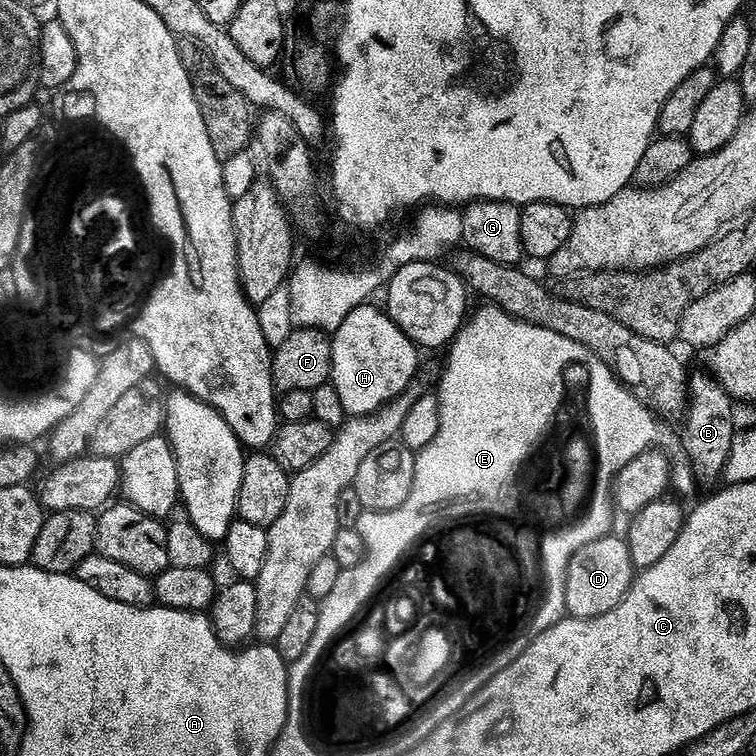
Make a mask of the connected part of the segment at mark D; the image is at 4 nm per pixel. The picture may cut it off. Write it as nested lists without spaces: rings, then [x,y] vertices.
[[[609,534],[582,546],[570,558],[568,573],[566,574],[566,602],[567,615],[574,620],[589,620],[602,618],[602,614],[610,614],[622,598],[632,588],[632,582],[638,575],[638,569],[630,558],[627,539]]]

